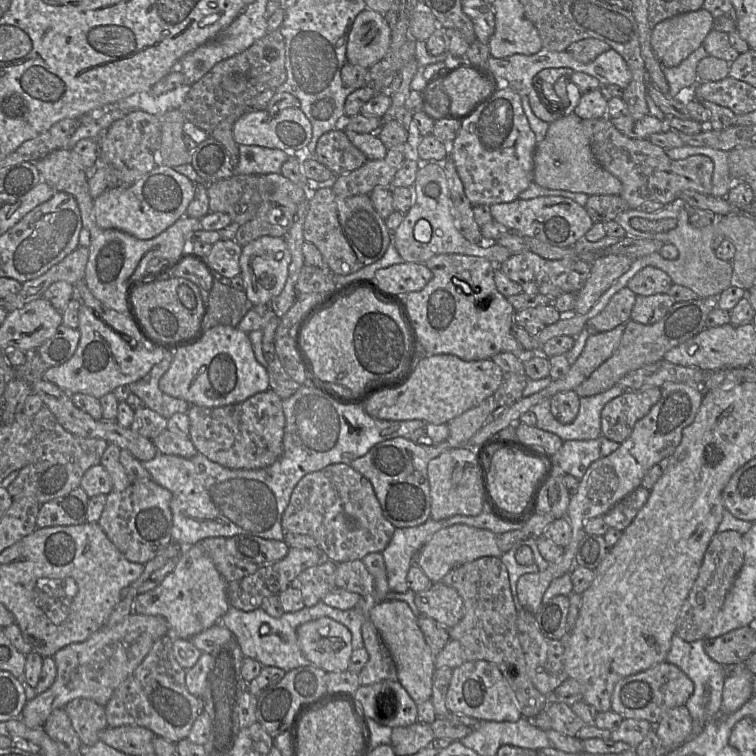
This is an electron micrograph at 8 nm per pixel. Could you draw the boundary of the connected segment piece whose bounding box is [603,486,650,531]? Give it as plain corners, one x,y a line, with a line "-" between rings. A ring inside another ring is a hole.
639,486
603,515
609,527
623,531
633,521
649,497
650,491

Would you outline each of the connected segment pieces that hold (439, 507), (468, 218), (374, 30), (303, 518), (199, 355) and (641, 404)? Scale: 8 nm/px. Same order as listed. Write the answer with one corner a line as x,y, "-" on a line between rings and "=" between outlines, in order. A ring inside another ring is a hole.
463,446
441,453
429,461
427,474
432,519
440,521
455,515
477,516
484,511
476,454
472,448
=
450,154
443,162
449,188
450,212
456,229
471,243
479,244
482,232
474,219
473,205
468,200
463,183
=
369,8
360,12
353,23
347,45
347,62
370,69
387,54
391,29
381,13
=
344,463
331,464
309,473
297,483
282,515
282,527
285,534
291,532
311,536
317,542
324,559
335,563
362,560
369,553
382,553
396,529
384,516
371,482
350,464
=
224,325
205,331
196,344
177,349
169,369
159,380
163,393
202,407
240,403
269,388
267,370
256,360
248,334
=
652,386
625,391
612,399
601,411
601,435
621,444
630,436
636,422
649,413
660,397
660,388

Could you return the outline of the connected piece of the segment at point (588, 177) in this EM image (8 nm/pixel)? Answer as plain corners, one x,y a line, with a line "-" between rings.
575,113
549,124
545,138
534,154
534,182
547,189
566,190
591,195
620,195
622,184
596,161
586,136
582,119

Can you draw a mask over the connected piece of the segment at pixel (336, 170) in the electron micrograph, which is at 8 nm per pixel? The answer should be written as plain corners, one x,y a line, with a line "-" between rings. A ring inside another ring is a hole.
340,128
328,131
319,138
316,154
317,161
335,176
348,174
368,161
366,155
351,143

